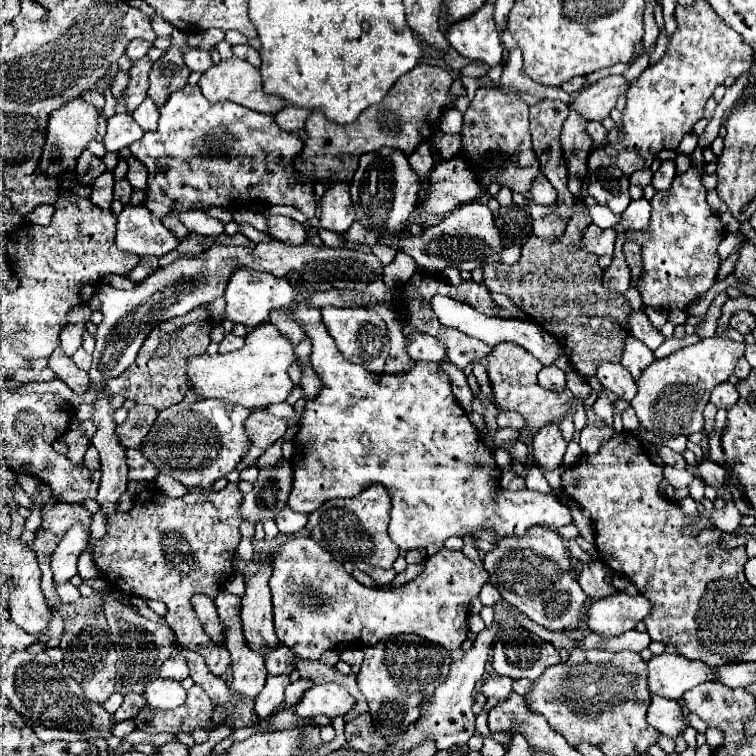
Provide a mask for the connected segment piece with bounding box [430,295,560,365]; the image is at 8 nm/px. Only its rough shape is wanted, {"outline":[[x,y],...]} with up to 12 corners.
{"outline":[[446,295],[430,305],[442,325],[496,347],[524,347],[544,365],[560,345],[544,343],[530,319],[500,319],[478,313]]}

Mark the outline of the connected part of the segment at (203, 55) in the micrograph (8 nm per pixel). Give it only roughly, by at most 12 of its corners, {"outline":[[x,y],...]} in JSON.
{"outline":[[198,47],[184,53],[190,71],[212,67],[210,53]]}

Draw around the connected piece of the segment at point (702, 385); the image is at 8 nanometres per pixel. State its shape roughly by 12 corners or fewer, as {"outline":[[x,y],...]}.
{"outline":[[714,335],[636,381],[632,407],[660,439],[702,431],[710,391],[744,343]]}

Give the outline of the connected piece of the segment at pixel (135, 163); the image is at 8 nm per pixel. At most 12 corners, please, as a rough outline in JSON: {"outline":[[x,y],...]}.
{"outline":[[132,155],[126,157],[134,191],[146,191],[148,171]]}

